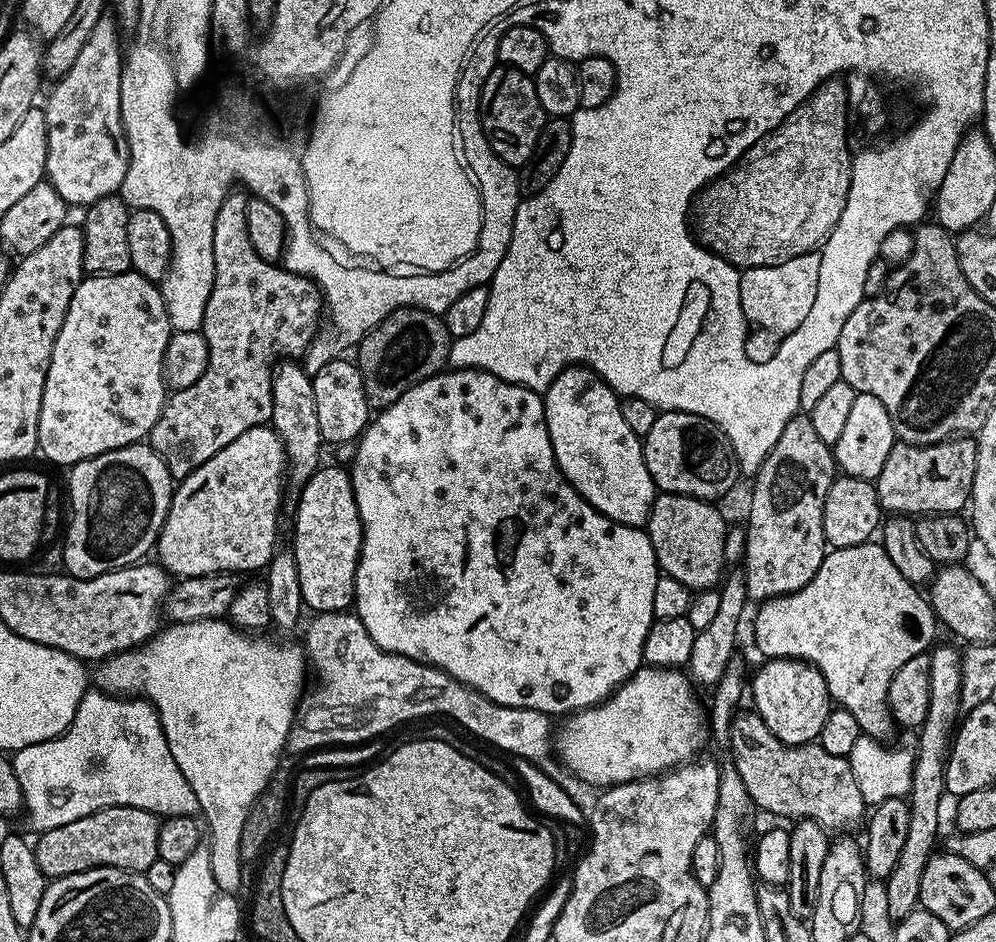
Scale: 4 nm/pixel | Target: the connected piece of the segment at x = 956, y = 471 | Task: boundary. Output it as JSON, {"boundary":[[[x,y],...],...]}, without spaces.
{"boundary":[[[953,438],[943,440],[941,444],[906,444],[898,442],[890,450],[886,458],[886,466],[882,466],[882,474],[874,481],[876,493],[880,499],[880,507],[888,514],[907,514],[912,518],[920,518],[925,514],[937,512],[961,511],[960,507],[969,503],[976,469],[976,441],[972,438]]]}

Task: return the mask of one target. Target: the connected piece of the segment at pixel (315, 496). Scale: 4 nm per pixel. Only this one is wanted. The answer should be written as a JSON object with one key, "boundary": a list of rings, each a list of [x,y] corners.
{"boundary":[[[320,466],[299,489],[300,501],[296,504],[296,534],[290,543],[290,549],[296,556],[298,582],[301,584],[301,598],[313,613],[339,612],[350,604],[350,590],[356,586],[356,563],[360,560],[360,541],[362,525],[358,506],[352,489],[352,477],[349,469],[326,468]]]}

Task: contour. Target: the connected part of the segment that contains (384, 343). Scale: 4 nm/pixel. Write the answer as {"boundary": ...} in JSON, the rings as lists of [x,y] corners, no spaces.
{"boundary":[[[398,308],[359,341],[360,353],[354,356],[364,379],[369,409],[389,408],[419,380],[435,376],[445,367],[450,351],[450,333],[439,315],[422,308]]]}

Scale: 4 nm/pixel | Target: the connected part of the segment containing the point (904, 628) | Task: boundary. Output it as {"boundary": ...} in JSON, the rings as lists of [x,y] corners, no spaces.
{"boundary":[[[869,542],[834,548],[825,555],[822,566],[802,590],[765,600],[756,612],[752,632],[761,657],[774,660],[807,660],[826,678],[828,694],[839,707],[858,718],[861,733],[888,738],[894,729],[892,711],[888,708],[888,691],[896,671],[910,658],[923,656],[933,647],[938,621],[931,603],[920,597],[921,589],[902,574],[886,554],[883,543]]]}

